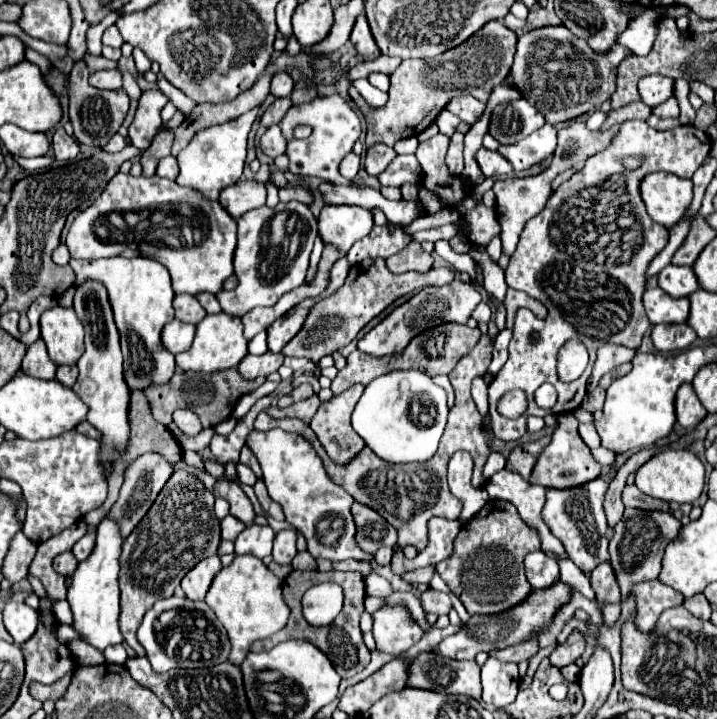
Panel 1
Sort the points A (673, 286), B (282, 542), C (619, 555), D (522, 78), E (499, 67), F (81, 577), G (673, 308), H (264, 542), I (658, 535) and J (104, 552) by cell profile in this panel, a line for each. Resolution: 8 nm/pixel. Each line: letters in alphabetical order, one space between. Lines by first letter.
A
B
C I
D
E
F J
G
H

